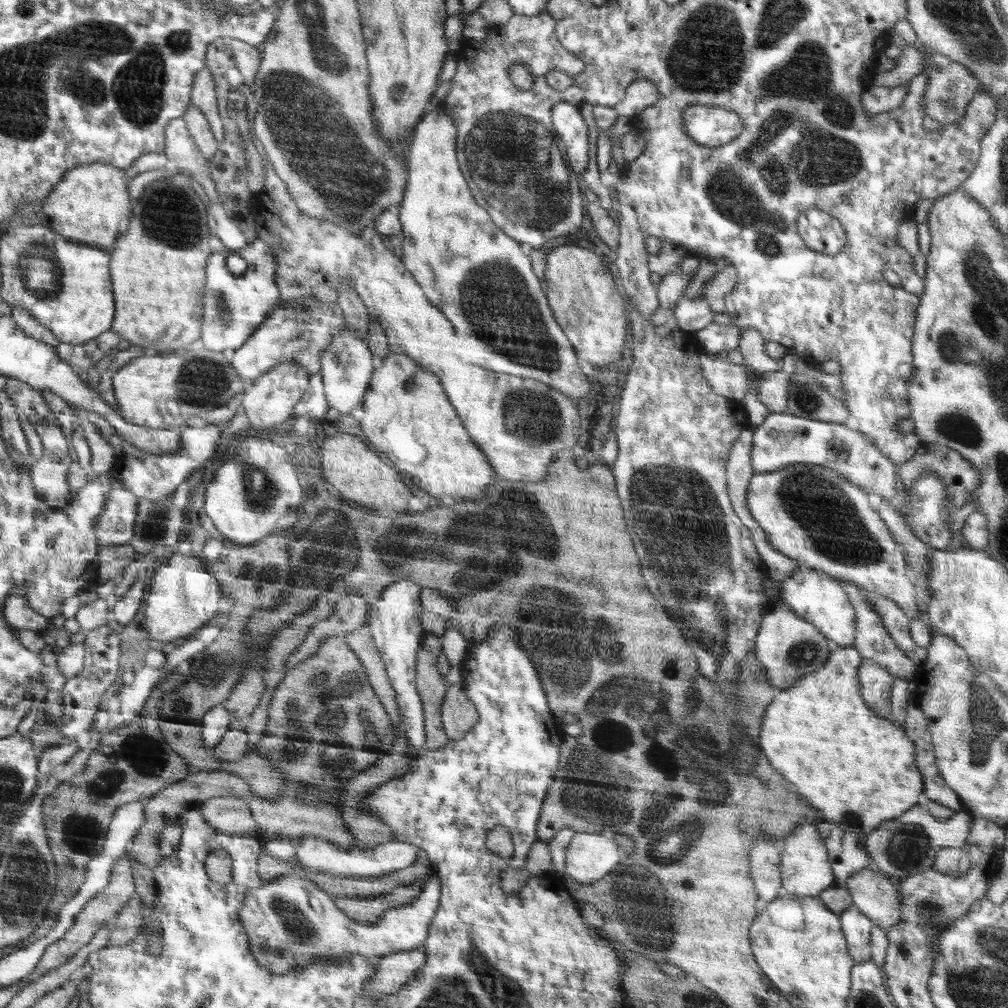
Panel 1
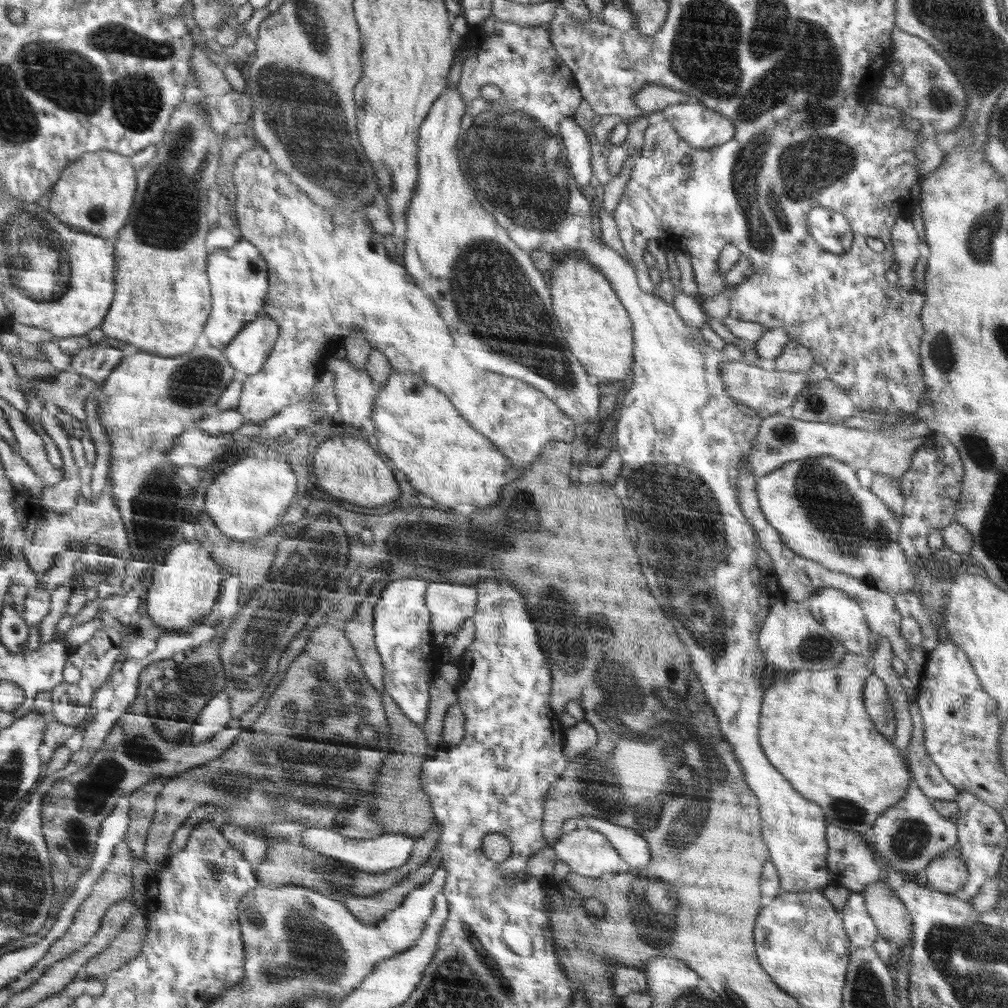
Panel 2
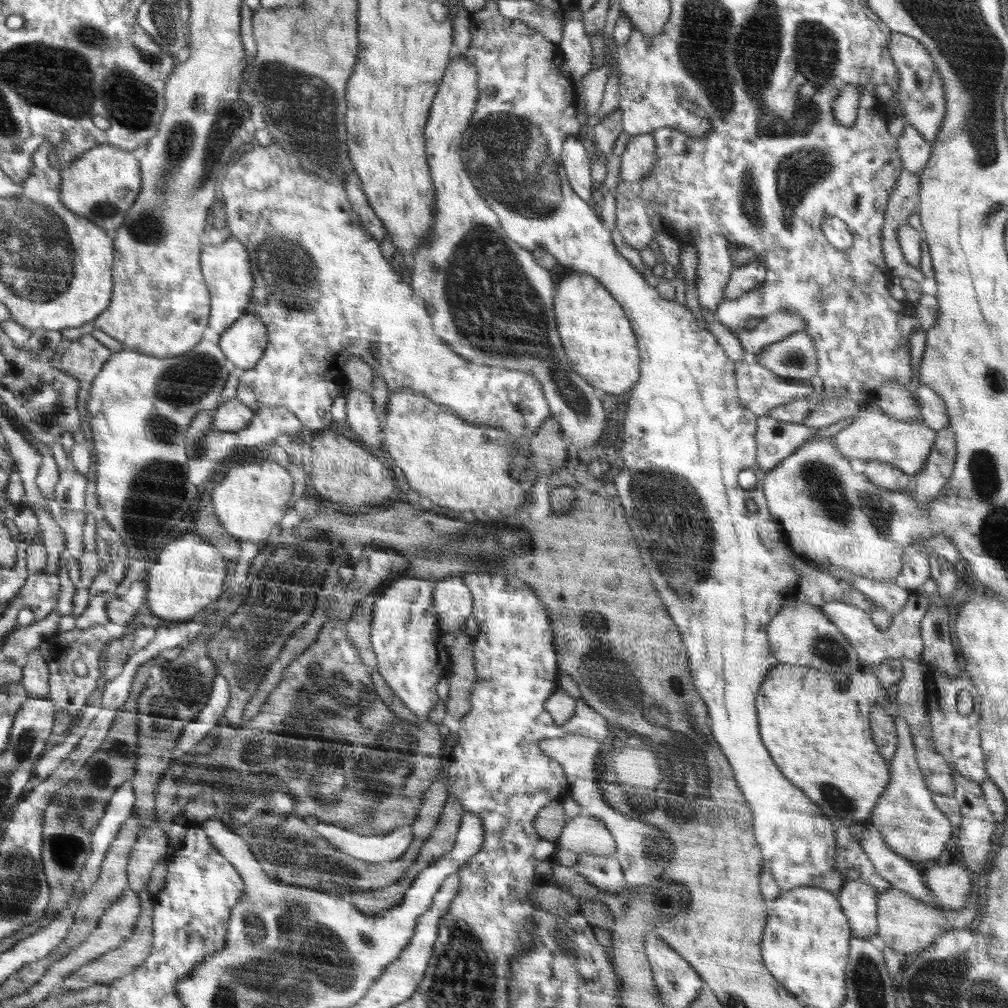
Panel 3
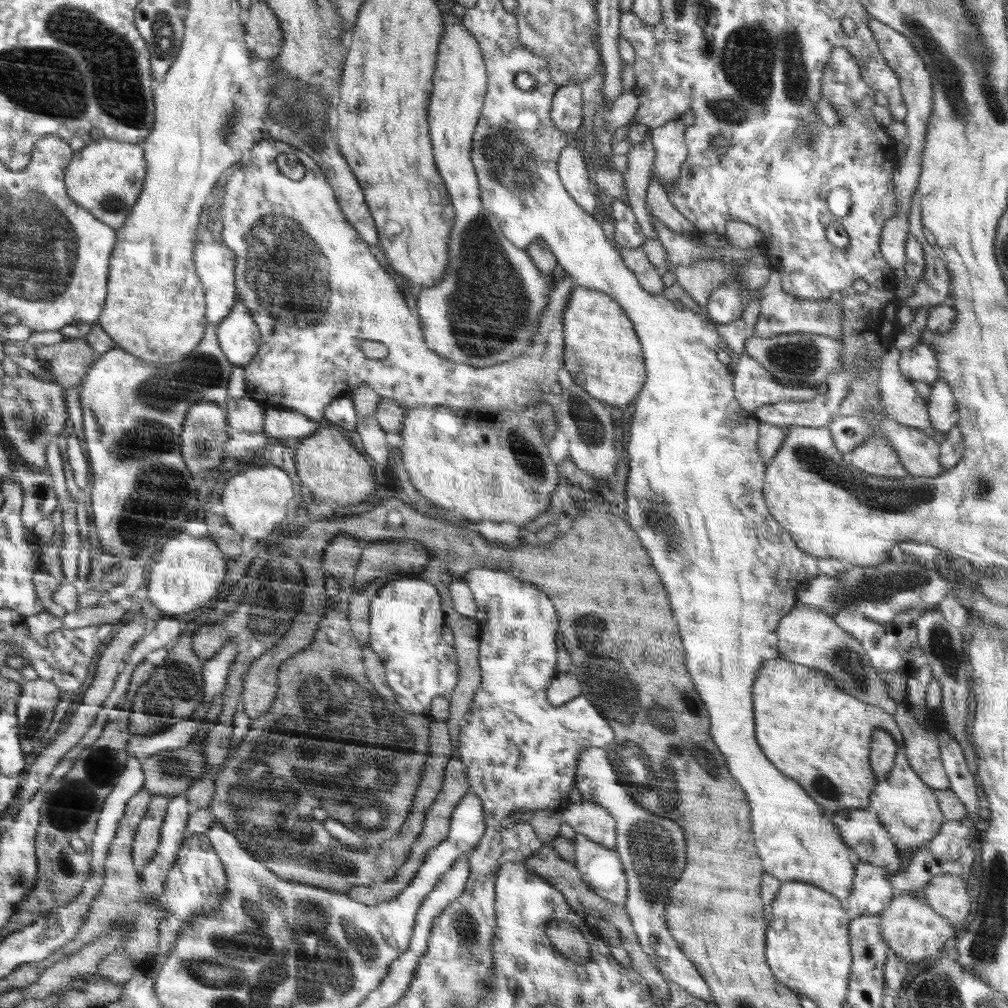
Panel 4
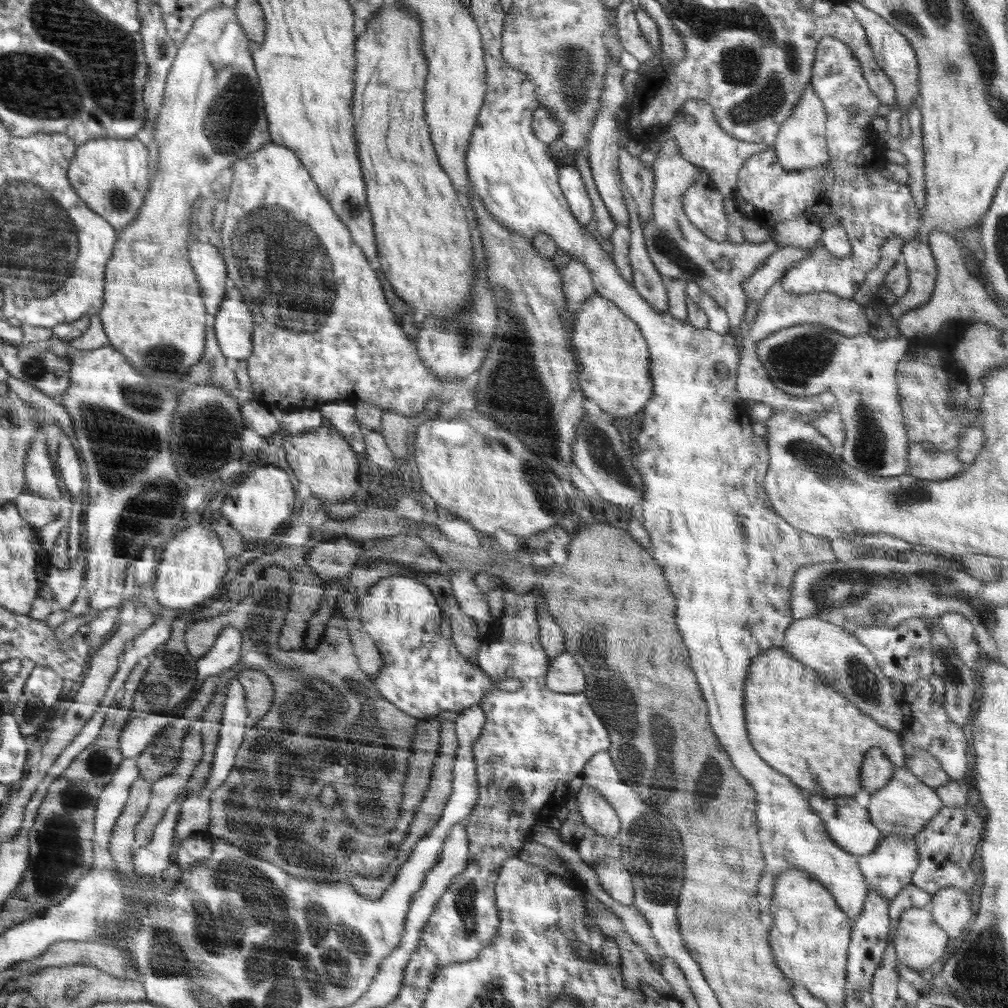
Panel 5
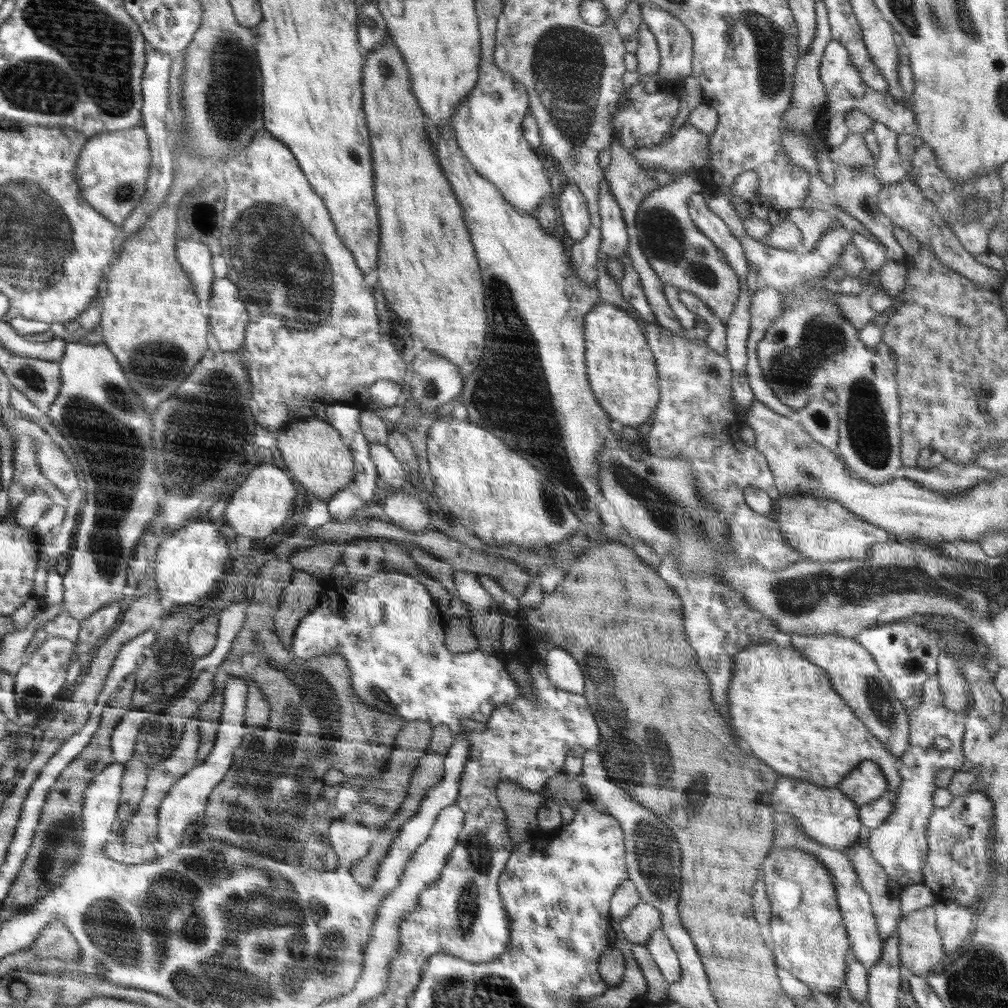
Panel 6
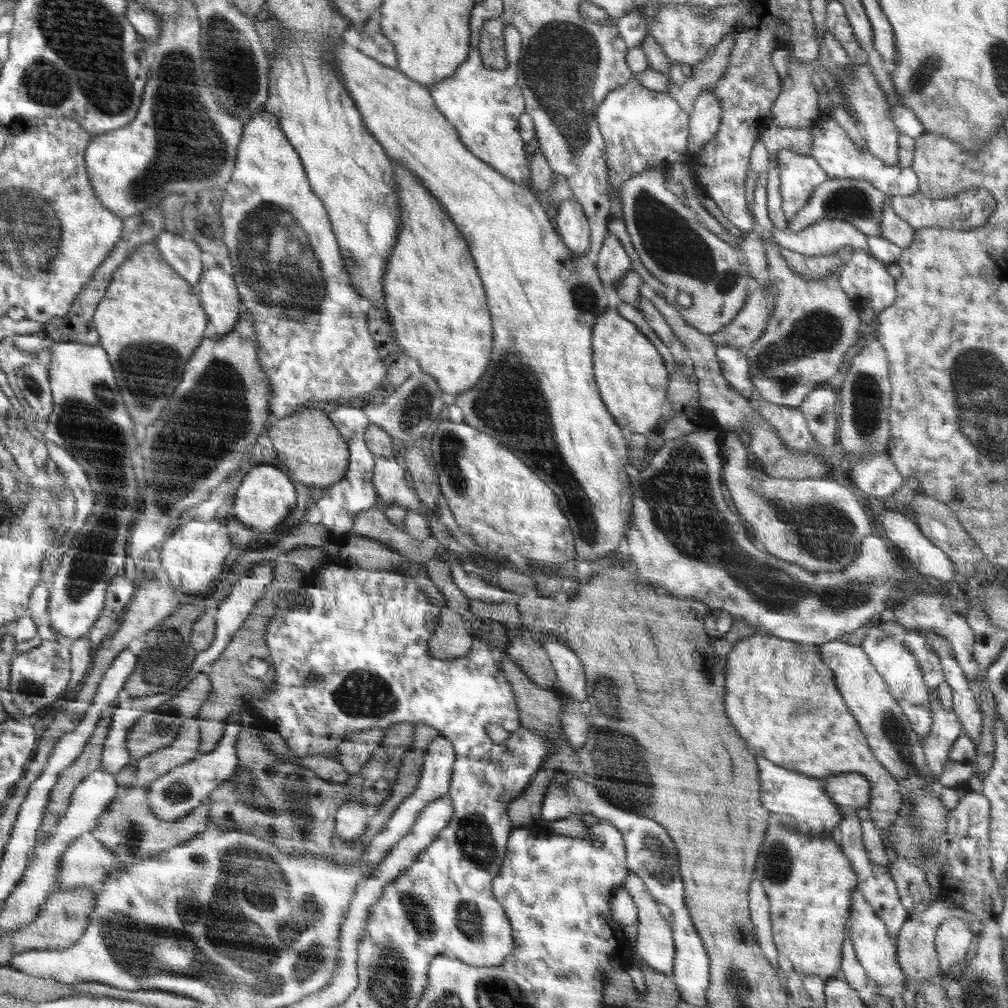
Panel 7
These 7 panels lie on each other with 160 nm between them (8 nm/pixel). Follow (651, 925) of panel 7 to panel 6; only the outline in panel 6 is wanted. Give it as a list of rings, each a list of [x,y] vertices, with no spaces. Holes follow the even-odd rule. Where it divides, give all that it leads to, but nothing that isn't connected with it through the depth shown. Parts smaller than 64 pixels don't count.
[[[662,929],[651,932],[645,947],[652,955],[653,962],[660,968],[661,976],[670,984],[680,980],[681,966],[676,951]]]

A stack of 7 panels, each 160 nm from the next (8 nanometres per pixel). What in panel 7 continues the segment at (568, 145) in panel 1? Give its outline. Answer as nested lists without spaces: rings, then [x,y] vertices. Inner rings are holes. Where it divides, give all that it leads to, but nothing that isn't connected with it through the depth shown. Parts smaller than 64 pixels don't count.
[[[565,200],[557,206],[556,229],[563,243],[573,254],[587,254],[591,230],[582,205],[576,200]]]

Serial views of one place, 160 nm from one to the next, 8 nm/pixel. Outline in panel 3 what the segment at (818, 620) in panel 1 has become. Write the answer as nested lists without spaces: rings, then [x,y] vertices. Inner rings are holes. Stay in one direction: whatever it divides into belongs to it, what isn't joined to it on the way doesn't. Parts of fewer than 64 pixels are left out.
[[[911,594],[907,603],[899,613],[892,616],[891,626],[887,629],[879,629],[871,619],[871,615],[864,609],[842,600],[825,602],[820,609],[828,617],[828,620],[837,626],[857,652],[863,666],[882,668],[886,660],[909,658],[920,660],[923,656],[923,642],[920,635],[920,623],[925,612],[934,601],[922,594]]]

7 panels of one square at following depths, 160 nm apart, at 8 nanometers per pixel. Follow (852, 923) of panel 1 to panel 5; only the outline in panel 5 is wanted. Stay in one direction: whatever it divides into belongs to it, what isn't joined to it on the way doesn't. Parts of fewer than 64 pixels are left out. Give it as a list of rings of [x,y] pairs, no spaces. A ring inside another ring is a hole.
[[[882,836],[878,841],[876,852],[859,857],[859,868],[867,884],[867,890],[878,891],[888,904],[892,904],[896,894],[911,883],[912,873],[917,870],[918,862],[915,838],[912,836]]]

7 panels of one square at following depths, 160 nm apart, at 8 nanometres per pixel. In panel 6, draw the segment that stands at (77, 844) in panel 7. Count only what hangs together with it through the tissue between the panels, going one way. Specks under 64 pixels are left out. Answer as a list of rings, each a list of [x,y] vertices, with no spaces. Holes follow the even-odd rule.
[[[236,677],[229,680],[227,690],[224,691],[224,710],[219,722],[220,730],[218,730],[218,738],[215,740],[214,749],[202,764],[197,764],[190,772],[178,779],[175,786],[167,792],[157,814],[157,841],[148,842],[146,845],[120,844],[120,841],[108,842],[104,846],[104,854],[108,856],[108,859],[126,865],[148,864],[148,862],[154,862],[156,858],[160,858],[162,851],[176,850],[178,846],[182,846],[182,843],[187,841],[185,839],[187,828],[196,822],[202,821],[207,804],[210,802],[211,792],[227,778],[227,772],[234,763],[236,747],[242,742],[247,731],[245,722],[247,688],[248,684],[245,678]]]

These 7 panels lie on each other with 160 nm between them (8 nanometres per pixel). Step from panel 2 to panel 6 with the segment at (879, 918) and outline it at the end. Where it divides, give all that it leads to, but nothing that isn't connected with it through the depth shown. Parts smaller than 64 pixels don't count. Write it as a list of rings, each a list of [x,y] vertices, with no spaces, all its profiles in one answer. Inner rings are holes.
[[[928,906],[899,920],[899,959],[913,975],[926,976],[947,960],[936,923],[933,906]]]

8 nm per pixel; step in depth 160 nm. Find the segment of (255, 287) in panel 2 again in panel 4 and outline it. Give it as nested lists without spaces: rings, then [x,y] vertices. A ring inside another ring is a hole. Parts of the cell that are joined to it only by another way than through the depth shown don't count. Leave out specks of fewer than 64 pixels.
[[[206,238],[196,245],[193,261],[196,264],[198,278],[200,278],[202,286],[206,288],[206,320],[208,320],[208,324],[220,324],[231,314],[231,308],[237,302],[238,277],[235,274],[235,264],[238,262],[238,258],[232,249],[223,242],[215,242]]]

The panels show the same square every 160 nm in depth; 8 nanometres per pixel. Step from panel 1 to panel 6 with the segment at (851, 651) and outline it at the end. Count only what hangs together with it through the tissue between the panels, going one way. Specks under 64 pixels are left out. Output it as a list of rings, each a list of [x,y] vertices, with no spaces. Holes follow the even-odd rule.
[[[774,640],[747,646],[735,656],[727,690],[728,710],[736,734],[750,744],[752,752],[780,775],[808,781],[821,787],[837,787],[839,782],[865,760],[875,762],[886,777],[887,790],[901,785],[898,757],[894,756],[854,714],[832,688],[827,672],[792,646],[780,647]]]

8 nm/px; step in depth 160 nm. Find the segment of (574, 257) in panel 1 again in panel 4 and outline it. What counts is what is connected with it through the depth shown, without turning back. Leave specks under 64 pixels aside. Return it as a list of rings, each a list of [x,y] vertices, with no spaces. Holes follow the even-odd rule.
[[[575,285],[563,316],[564,362],[575,384],[611,408],[626,408],[640,394],[647,369],[642,347],[624,309],[605,292]]]

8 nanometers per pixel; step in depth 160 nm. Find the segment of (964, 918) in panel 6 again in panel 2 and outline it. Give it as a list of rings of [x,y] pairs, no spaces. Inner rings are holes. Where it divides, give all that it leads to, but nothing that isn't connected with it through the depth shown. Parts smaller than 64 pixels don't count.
[[[962,854],[958,858],[944,856],[932,860],[926,868],[926,882],[936,891],[959,894],[960,888],[966,884],[969,873]]]

